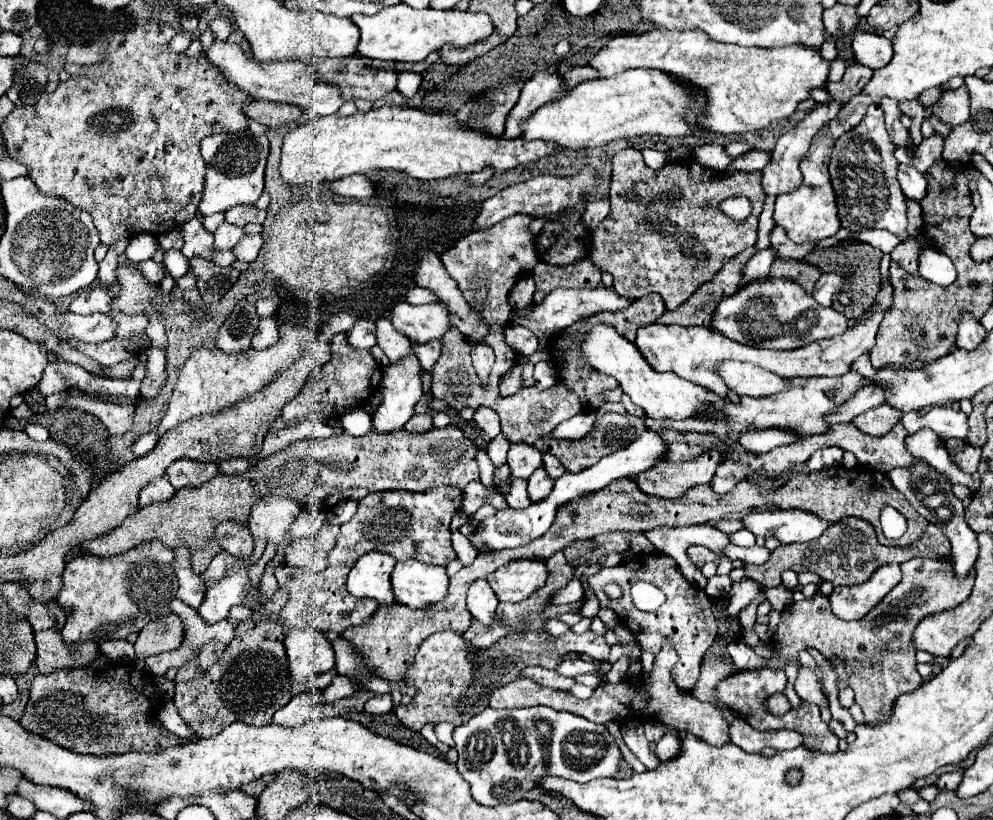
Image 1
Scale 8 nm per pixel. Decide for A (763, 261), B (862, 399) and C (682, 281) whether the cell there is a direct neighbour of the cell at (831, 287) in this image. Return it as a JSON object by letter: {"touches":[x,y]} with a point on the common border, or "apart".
{"A":"apart","B":"apart","C":"apart"}

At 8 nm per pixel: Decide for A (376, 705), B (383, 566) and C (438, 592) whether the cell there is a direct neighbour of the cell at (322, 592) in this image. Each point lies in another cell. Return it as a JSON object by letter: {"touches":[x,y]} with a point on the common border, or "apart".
{"A":"apart","B":{"touches":[353,566]},"C":{"touches":[421,560]}}

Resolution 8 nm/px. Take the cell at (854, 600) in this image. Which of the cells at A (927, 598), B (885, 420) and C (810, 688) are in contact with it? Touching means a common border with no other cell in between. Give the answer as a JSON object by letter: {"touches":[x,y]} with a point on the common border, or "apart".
{"A":{"touches":[871,608]},"B":"apart","C":"apart"}

